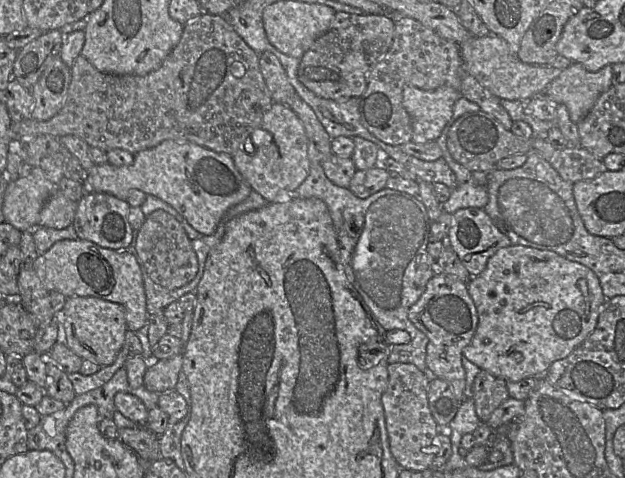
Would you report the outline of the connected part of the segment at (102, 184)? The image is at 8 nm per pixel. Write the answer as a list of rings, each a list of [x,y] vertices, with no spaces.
[[[165,140],[153,148],[133,155],[133,163],[126,166],[114,166],[109,163],[94,164],[89,171],[86,171],[82,181],[85,192],[107,193],[126,201],[132,190],[140,190],[172,206],[201,235],[211,235],[226,211],[244,201],[252,191],[237,170],[232,156],[195,143]]]

